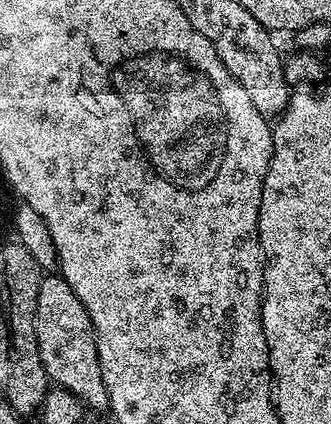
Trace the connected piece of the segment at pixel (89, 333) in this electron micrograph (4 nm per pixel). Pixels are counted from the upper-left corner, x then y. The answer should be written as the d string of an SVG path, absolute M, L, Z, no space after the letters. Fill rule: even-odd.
M62 276L44 277L37 292L37 344L41 352L41 364L48 379L58 389L67 390L78 398L84 407L108 405L107 389L101 376L101 364L97 356L95 329L89 320L89 312L81 300L69 288Z

